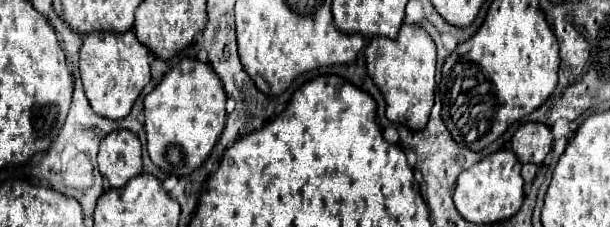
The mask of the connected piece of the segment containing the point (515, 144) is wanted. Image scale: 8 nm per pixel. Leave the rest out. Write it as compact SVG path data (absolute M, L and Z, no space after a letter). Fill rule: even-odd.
M524 123L512 137L512 151L520 163L542 165L548 151L552 149L554 137L544 123Z

